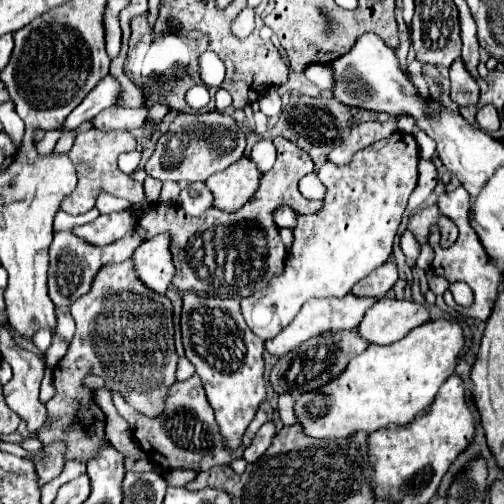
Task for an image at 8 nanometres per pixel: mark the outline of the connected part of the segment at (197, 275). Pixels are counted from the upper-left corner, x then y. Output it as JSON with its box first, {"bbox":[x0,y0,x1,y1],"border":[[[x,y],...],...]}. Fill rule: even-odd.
{"bbox":[138,136,324,296],"border":[[[282,136],[274,138],[278,150],[272,170],[264,172],[260,178],[260,188],[238,212],[222,212],[218,208],[208,208],[202,216],[188,216],[180,206],[152,204],[150,212],[138,222],[148,230],[148,238],[168,232],[172,236],[172,256],[176,266],[176,276],[172,284],[180,292],[192,292],[196,296],[250,296],[254,290],[262,290],[274,276],[284,272],[286,248],[278,236],[278,226],[274,222],[274,212],[280,206],[294,208],[320,208],[324,202],[306,200],[298,192],[298,180],[312,172],[310,156],[290,140]]]}

